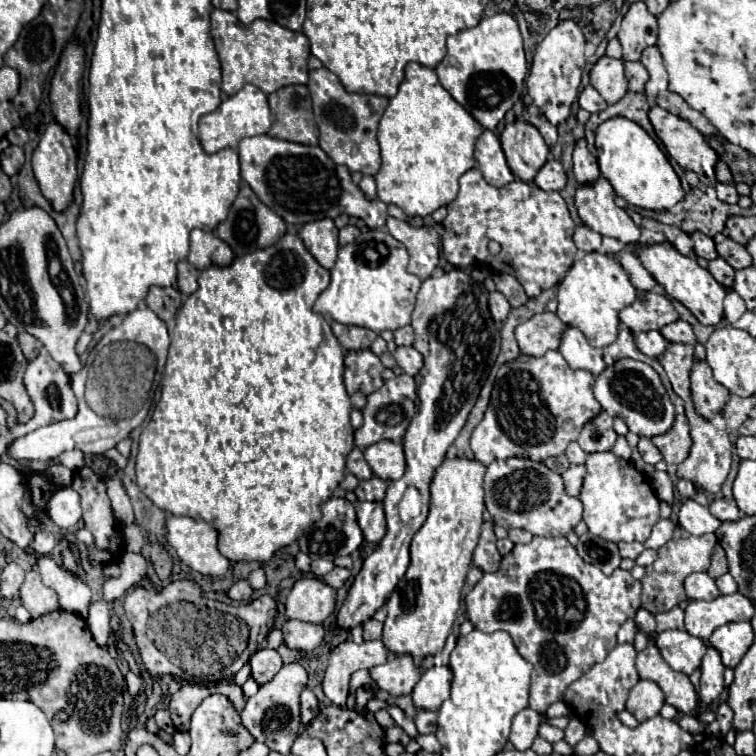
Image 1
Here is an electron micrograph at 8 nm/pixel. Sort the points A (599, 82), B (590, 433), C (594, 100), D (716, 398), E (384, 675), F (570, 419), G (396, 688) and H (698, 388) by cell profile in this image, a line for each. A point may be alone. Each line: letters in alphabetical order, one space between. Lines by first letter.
A
B
C
D H
E G
F

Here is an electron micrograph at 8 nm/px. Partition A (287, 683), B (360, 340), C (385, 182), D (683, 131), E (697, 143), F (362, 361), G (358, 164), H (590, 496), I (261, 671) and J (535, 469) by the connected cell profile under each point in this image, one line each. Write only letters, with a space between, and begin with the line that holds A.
A
B
C
D E
F
G
H
I
J

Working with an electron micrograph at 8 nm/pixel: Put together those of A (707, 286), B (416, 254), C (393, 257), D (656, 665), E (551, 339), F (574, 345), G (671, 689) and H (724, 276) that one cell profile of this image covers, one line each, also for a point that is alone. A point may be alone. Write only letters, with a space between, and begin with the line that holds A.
A
B
C
D G
E
F
H

